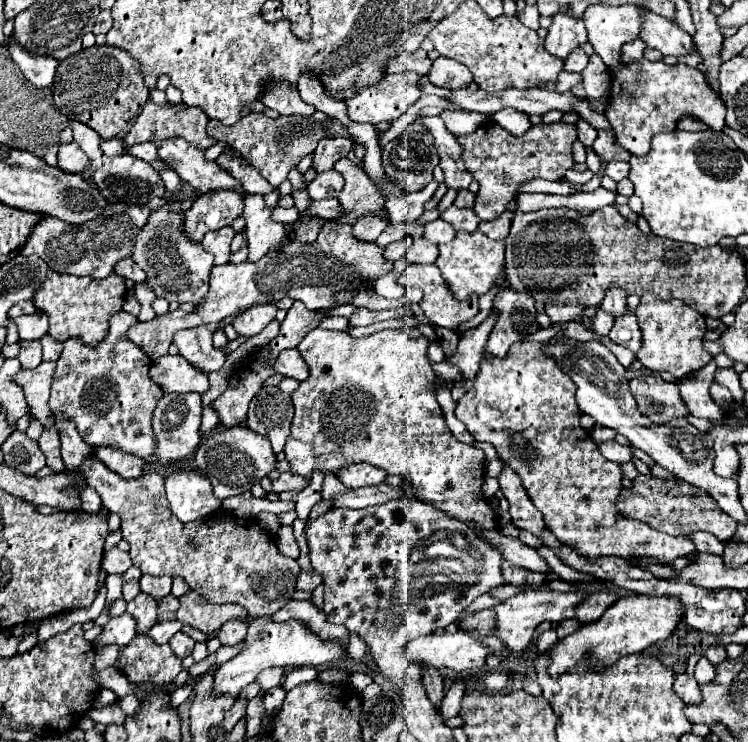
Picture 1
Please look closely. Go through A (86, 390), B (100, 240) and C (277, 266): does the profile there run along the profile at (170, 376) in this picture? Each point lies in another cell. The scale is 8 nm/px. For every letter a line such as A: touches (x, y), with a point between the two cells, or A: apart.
A: touches (153, 380)
B: apart
C: touches (159, 357)

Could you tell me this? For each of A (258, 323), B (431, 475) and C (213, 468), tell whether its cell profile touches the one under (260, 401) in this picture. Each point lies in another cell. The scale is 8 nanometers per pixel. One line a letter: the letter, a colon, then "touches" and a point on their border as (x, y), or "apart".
A: apart
B: touches (290, 423)
C: touches (263, 437)

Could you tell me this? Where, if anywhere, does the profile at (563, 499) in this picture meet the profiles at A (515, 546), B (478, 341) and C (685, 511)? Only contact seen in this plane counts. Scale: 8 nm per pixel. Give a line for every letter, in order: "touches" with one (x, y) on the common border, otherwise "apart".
A: apart
B: touches (479, 366)
C: touches (643, 521)

